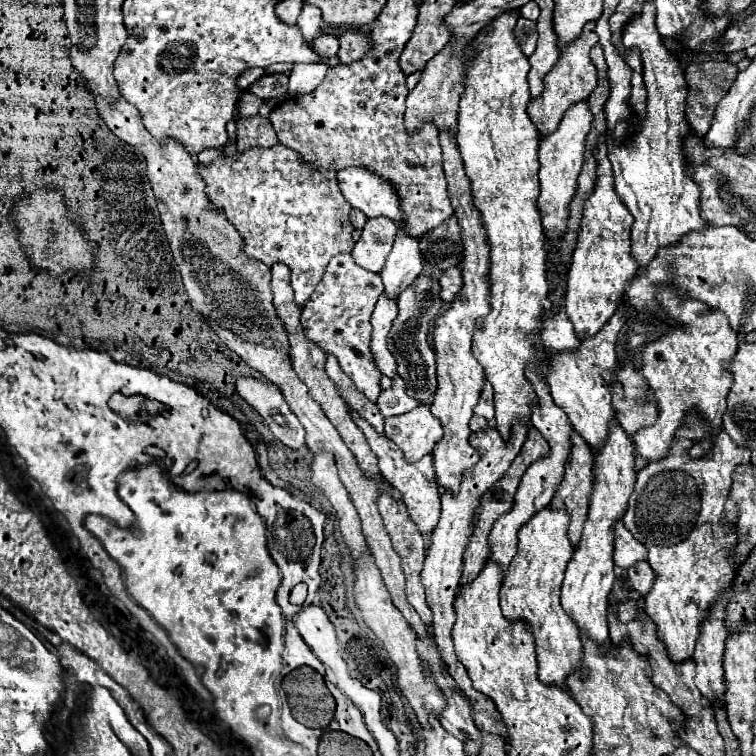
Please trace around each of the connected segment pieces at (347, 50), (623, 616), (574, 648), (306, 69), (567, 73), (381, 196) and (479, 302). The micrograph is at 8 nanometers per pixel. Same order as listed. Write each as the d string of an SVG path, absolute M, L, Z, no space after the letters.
M341 30L339 33L339 59L340 63L347 64L364 57L371 49L369 36L359 30Z
M627 601L627 603L619 603L619 605L617 605L617 617L619 617L619 621L627 623L627 621L635 619L635 615L637 615L635 601Z
M543 509L537 515L531 517L529 523L525 523L519 531L519 549L517 555L513 557L509 571L503 579L501 585L501 611L505 615L505 619L509 621L523 621L527 625L527 629L533 633L535 643L537 643L537 675L541 679L543 685L557 685L563 691L569 693L567 689L567 677L571 673L581 673L581 665L583 665L583 647L581 647L581 639L579 639L579 629L575 627L575 623L567 617L567 613L561 609L559 603L559 589L561 589L561 581L565 575L565 567L573 555L569 537L567 537L567 523L569 517L563 511L553 511L553 509Z
M295 63L289 75L289 95L311 93L321 83L329 67L317 67L317 63Z
M587 23L587 27L583 29L583 35L579 39L575 39L571 43L571 47L563 49L555 69L545 75L543 93L527 103L527 113L529 113L531 121L533 121L533 125L537 127L539 137L545 137L545 135L553 133L559 127L565 111L571 105L575 105L579 101L585 101L589 97L589 93L595 89L595 85L597 85L597 69L595 69L595 65L589 59L589 51L591 51L591 47L595 43L597 43L595 23Z
M347 167L335 177L339 191L353 209L359 209L369 219L383 215L401 221L399 197L389 181L383 181L383 177L377 177L365 167Z
M445 131L441 137L443 149L443 171L447 177L447 189L451 193L451 203L455 205L455 217L463 237L463 289L457 293L455 303L435 319L433 329L433 349L435 349L435 369L437 369L437 391L431 403L431 413L443 425L443 437L437 441L435 449L431 451L433 469L435 469L435 483L443 489L459 493L459 483L463 471L475 467L479 461L477 451L469 445L469 419L473 417L473 407L479 401L479 393L485 381L483 367L473 357L471 339L477 329L477 319L489 313L489 289L487 289L487 259L489 259L489 245L485 241L485 229L481 225L481 215L473 205L471 185L463 171L461 155L457 149L455 137Z

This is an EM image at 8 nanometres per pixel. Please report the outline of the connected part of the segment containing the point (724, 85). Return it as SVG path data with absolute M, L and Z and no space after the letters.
M707 61L707 63L689 63L685 69L685 81L689 87L687 95L687 121L695 133L707 133L711 127L711 119L715 115L717 103L727 95L729 87L737 77L737 67L727 61Z

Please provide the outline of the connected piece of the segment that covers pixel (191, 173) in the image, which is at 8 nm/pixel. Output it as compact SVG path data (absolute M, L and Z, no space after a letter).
M95 97L95 105L107 127L121 141L135 147L147 161L147 177L157 201L159 217L195 311L205 319L215 319L221 327L237 333L241 339L287 353L287 331L275 313L269 287L271 271L261 261L245 257L241 251L241 235L223 217L223 213L215 213L213 209L209 213L205 183L195 169L193 157L173 139L167 141L165 147L155 141L143 127L137 109L123 97L113 105L103 101L103 97Z

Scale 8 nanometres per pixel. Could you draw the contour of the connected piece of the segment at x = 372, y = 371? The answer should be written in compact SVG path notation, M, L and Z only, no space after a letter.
M343 253L331 259L321 283L317 285L317 289L313 291L309 303L303 307L301 313L301 325L305 337L315 345L319 345L323 353L335 355L339 367L351 377L355 387L369 397L371 403L377 403L377 397L381 393L379 387L381 373L377 371L369 351L371 341L369 317L381 293L383 293L381 279L367 269L359 269L359 265L351 261L351 255Z

